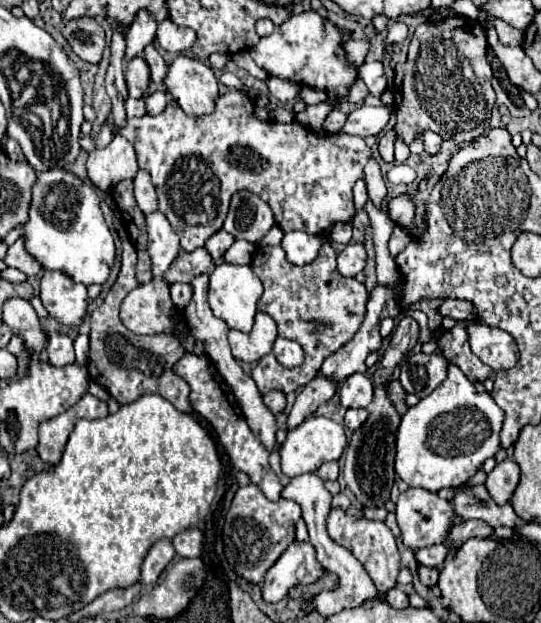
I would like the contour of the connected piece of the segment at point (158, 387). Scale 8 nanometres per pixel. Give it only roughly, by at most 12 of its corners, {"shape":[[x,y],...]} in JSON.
{"shape":[[137,251],[91,313],[91,381],[121,405],[159,393],[189,413],[171,335],[137,335],[119,305],[137,287]]}

